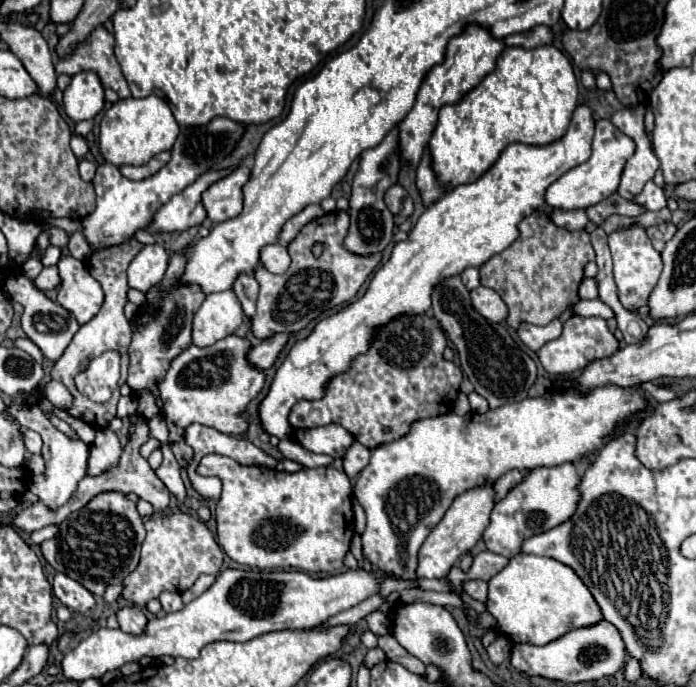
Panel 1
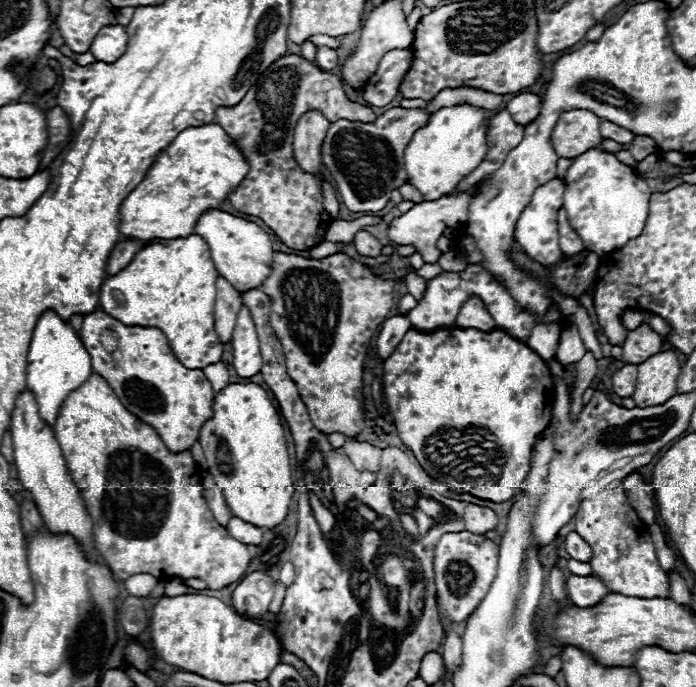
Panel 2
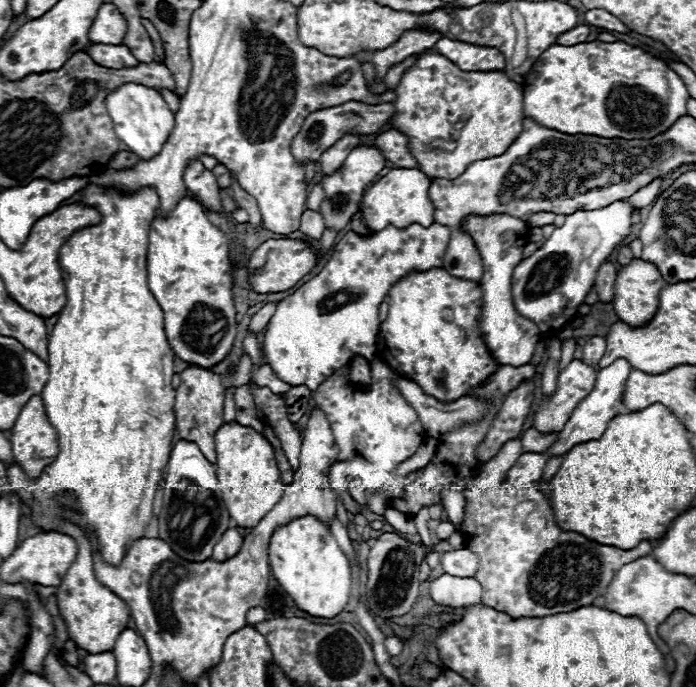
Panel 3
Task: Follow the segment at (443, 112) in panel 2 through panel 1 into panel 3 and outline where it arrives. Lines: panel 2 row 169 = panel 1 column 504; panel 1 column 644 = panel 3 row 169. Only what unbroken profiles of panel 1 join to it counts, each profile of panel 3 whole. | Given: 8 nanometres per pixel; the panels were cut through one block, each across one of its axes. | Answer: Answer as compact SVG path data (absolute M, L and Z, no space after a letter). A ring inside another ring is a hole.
M394 168L386 176L378 178L370 188L364 192L364 208L362 216L370 230L382 230L388 224L396 228L406 228L410 224L430 226L434 222L434 206L428 198L428 188L432 178L422 174L418 168Z

